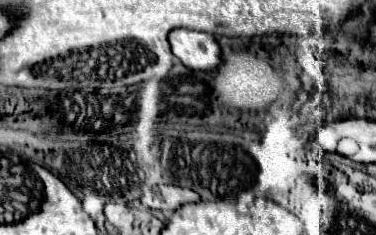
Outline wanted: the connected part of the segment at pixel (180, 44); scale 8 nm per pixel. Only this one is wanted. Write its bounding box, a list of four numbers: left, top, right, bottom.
[170,29,222,71]

